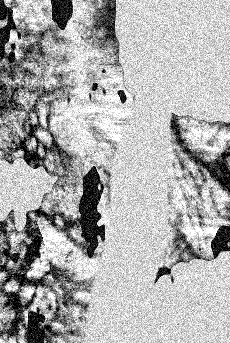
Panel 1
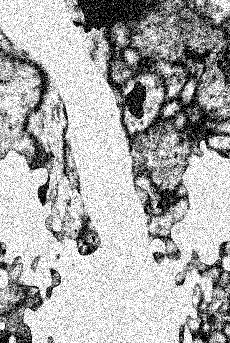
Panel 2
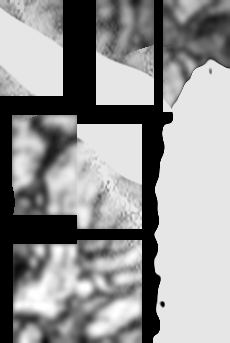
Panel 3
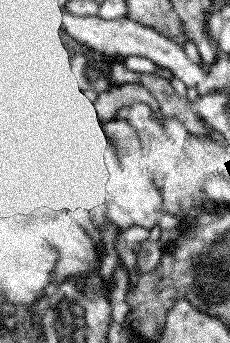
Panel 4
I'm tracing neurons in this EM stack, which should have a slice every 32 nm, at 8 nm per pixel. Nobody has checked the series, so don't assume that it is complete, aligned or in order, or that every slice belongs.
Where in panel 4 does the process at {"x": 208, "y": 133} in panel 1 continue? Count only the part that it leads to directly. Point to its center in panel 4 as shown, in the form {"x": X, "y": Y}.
{"x": 79, "y": 257}

